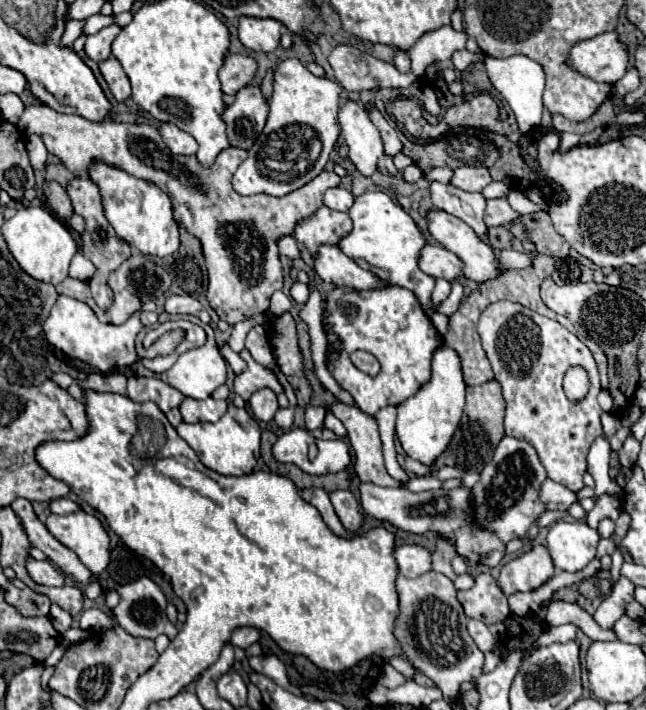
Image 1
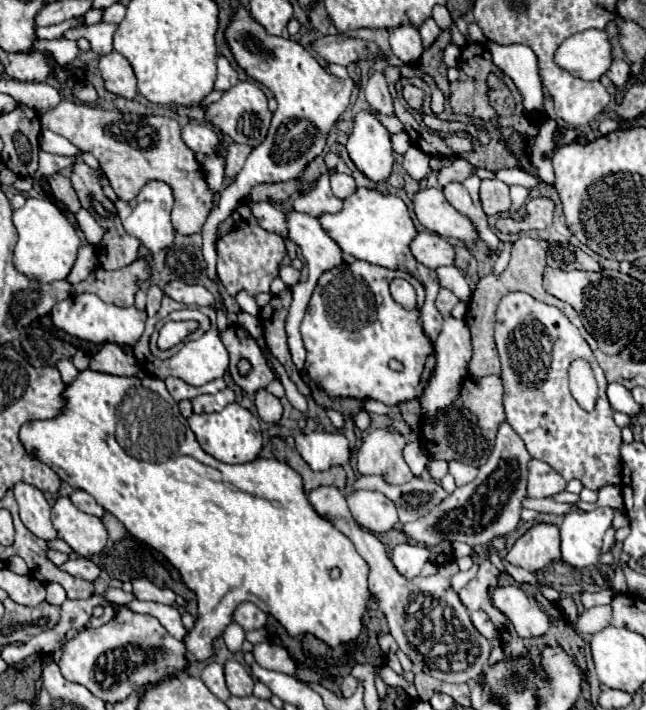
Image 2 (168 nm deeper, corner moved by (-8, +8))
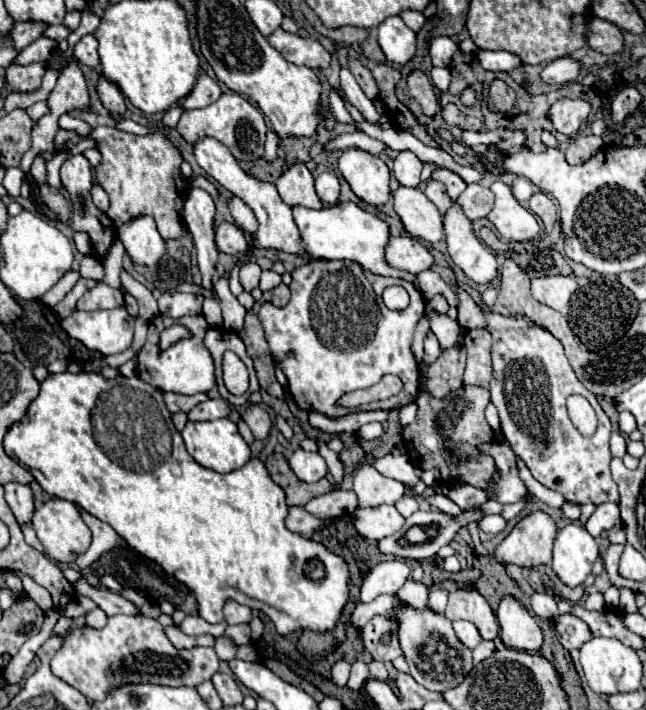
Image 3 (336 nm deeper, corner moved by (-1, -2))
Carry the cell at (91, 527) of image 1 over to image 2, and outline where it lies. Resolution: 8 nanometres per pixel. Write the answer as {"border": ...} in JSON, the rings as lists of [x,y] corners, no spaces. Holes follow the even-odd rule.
{"border":[[[60,496],[50,512],[52,526],[78,556],[96,556],[108,540],[108,532],[100,518],[78,510],[68,496]]]}

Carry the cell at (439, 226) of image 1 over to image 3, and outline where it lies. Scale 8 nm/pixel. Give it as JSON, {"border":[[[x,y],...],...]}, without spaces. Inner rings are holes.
{"border":[[[399,186],[393,192],[393,198],[395,212],[413,238],[425,240],[429,244],[435,244],[445,238],[439,208],[419,188]]]}

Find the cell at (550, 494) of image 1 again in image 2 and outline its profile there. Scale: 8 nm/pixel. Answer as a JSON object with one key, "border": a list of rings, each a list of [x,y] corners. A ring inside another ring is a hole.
{"border":[[[540,460],[528,462],[528,496],[548,498],[566,488],[566,480]]]}

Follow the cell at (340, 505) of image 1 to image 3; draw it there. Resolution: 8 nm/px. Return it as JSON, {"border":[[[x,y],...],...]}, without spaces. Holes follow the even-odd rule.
{"border":[[[395,506],[357,508],[353,514],[353,524],[363,538],[379,542],[381,538],[395,534],[405,524],[405,518],[401,518]]]}

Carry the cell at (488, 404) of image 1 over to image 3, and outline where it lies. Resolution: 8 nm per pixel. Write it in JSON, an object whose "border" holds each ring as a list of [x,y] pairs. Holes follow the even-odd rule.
{"border":[[[461,386],[441,400],[433,398],[429,392],[421,392],[417,396],[417,418],[403,428],[403,440],[411,464],[421,468],[435,466],[457,482],[485,488],[495,470],[493,458],[479,450],[481,444],[493,442],[493,430],[485,420],[485,408],[489,402],[489,390],[481,386]]]}

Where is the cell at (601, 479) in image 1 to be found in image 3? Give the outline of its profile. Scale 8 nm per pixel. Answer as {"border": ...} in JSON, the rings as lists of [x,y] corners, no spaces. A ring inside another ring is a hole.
{"border":[[[567,524],[559,530],[553,548],[553,570],[569,588],[581,586],[591,574],[599,554],[595,538],[581,524]]]}

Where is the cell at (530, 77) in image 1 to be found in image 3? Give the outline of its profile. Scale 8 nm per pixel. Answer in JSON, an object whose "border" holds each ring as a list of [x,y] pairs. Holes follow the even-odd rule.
{"border":[[[479,50],[477,58],[485,70],[491,72],[511,72],[521,68],[521,60],[511,54],[511,52],[489,52],[489,50]]]}

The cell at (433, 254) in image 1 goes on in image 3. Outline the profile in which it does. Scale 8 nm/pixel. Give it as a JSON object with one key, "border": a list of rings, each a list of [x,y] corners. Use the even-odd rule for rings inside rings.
{"border":[[[391,236],[389,246],[385,250],[385,258],[393,268],[407,270],[411,274],[429,270],[435,264],[429,248],[423,242],[409,236]]]}

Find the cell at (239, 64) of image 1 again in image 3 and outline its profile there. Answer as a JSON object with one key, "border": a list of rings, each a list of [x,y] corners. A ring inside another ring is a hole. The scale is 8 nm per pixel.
{"border":[[[203,72],[203,74],[199,76],[199,80],[197,80],[197,86],[195,86],[193,92],[189,94],[189,98],[185,98],[185,102],[181,102],[181,104],[183,104],[183,108],[187,108],[187,110],[205,108],[205,106],[213,104],[221,94],[223,94],[223,92],[221,92],[221,88],[219,88],[219,82],[213,80],[213,78],[209,78],[209,76]]]}

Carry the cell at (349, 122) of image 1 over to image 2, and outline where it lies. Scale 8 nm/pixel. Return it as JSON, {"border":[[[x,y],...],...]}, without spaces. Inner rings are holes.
{"border":[[[360,112],[356,116],[346,150],[366,178],[372,182],[388,182],[394,166],[390,132],[376,120],[372,112]]]}

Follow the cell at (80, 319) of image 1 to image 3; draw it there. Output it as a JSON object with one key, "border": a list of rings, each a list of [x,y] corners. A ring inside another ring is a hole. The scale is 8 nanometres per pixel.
{"border":[[[125,308],[81,312],[75,310],[71,316],[61,320],[61,328],[89,350],[97,350],[103,356],[119,354],[131,346],[133,340],[133,318]]]}

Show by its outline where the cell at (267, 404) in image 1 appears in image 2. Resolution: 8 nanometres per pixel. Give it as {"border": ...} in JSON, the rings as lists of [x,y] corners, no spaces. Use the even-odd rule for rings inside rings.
{"border":[[[258,390],[256,392],[256,410],[258,410],[258,416],[268,422],[268,424],[274,424],[280,420],[282,416],[282,404],[276,396],[268,394],[266,390]]]}

